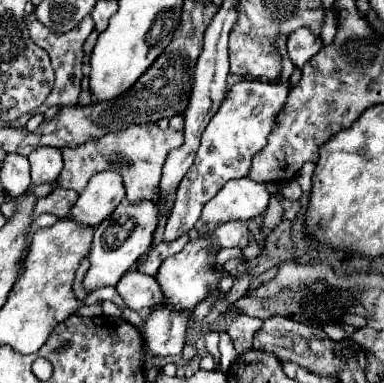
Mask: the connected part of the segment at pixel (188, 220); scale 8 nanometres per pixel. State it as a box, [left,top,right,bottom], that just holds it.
[163,79,289,241]

